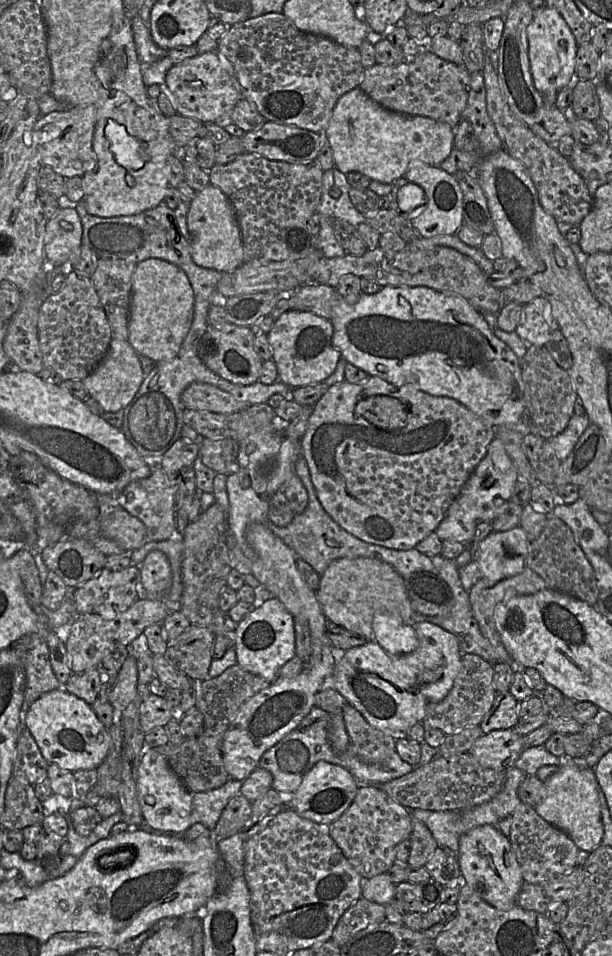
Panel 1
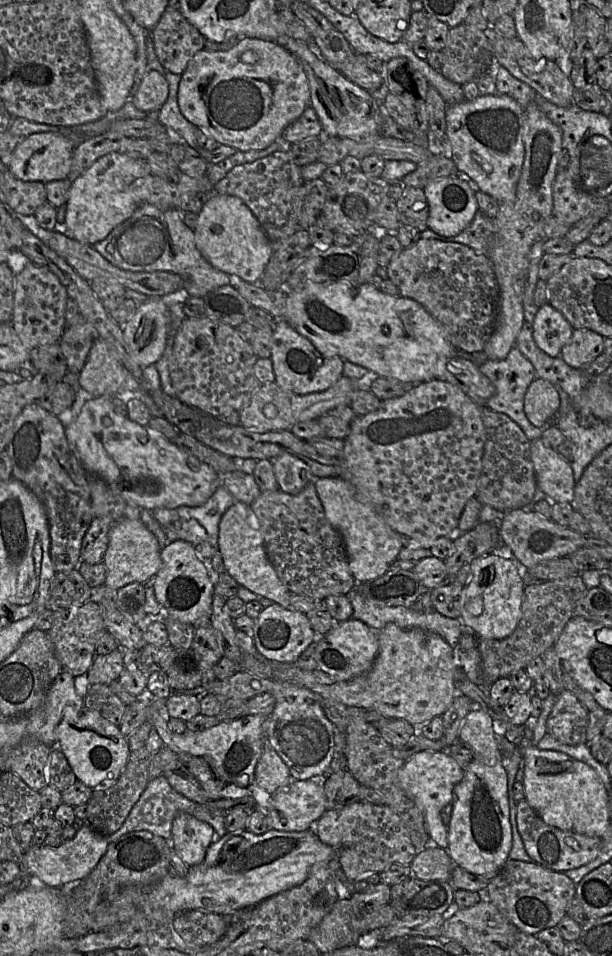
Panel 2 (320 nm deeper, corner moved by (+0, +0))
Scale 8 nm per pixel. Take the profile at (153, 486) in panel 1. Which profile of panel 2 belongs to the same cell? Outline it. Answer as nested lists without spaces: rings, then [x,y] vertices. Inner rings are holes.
[[[219,485],[213,495],[202,506],[180,506],[172,509],[157,508],[152,510],[152,515],[160,523],[171,542],[175,540],[190,542],[195,547],[201,560],[211,559],[219,550],[218,537],[221,518],[236,501],[223,485]]]

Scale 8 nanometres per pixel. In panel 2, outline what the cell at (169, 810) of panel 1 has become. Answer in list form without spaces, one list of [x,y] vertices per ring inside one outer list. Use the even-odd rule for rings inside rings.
[[[180,813],[174,819],[171,847],[188,867],[202,863],[214,841],[215,830],[208,823],[188,813]]]

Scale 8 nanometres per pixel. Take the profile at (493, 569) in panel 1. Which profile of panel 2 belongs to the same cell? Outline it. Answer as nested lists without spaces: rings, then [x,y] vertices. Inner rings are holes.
[[[498,550],[498,551],[500,551],[504,554],[498,553],[498,552],[492,552],[492,553],[485,554],[483,556],[480,556],[472,562],[471,577],[470,577],[469,581],[467,582],[467,584],[464,586],[464,589],[463,589],[462,595],[461,595],[460,620],[462,621],[462,623],[465,625],[465,627],[469,631],[473,632],[473,634],[476,637],[480,637],[480,638],[486,638],[486,639],[507,638],[514,632],[514,630],[516,629],[516,627],[521,619],[521,616],[522,616],[522,602],[523,602],[524,587],[525,587],[524,575],[526,575],[526,570],[522,569],[514,558],[505,554],[506,551],[504,551],[504,550]]]

